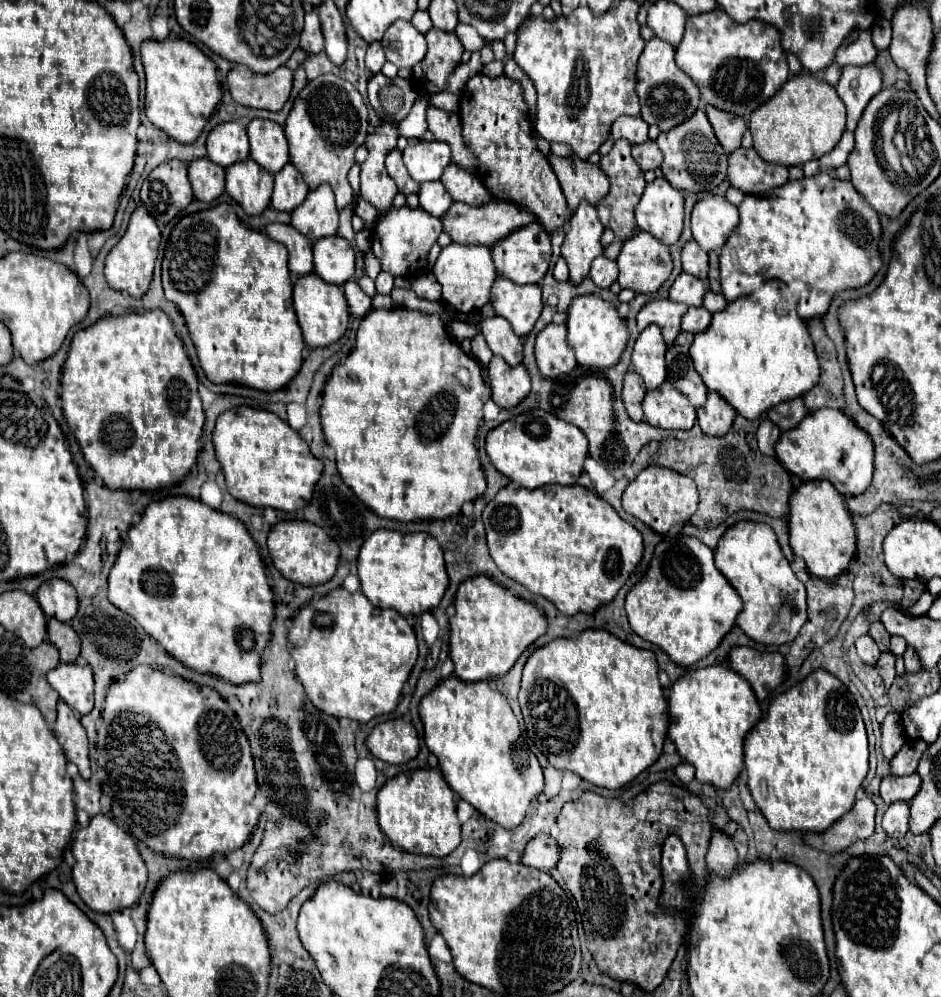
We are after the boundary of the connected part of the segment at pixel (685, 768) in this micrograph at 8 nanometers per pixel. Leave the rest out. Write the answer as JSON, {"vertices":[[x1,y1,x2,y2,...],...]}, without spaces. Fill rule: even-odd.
{"vertices":[[680,763,674,771,676,771,678,779,680,779,684,785,688,785,688,783,694,779,694,769,692,769,692,765,688,765,688,763]]}

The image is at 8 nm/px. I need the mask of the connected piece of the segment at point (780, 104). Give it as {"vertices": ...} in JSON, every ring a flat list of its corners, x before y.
{"vertices":[[808,71,792,75,784,87,750,117,750,133,756,153,760,153,764,161,774,161,786,167,820,159,838,145,844,129,846,107,836,95,836,89]]}

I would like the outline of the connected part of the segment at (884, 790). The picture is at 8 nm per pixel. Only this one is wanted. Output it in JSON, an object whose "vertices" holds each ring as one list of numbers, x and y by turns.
{"vertices":[[912,773,912,775,886,775,880,783,880,797,884,799,884,803,894,803,894,801,906,801,910,803,912,797,918,793,920,789,920,775]]}

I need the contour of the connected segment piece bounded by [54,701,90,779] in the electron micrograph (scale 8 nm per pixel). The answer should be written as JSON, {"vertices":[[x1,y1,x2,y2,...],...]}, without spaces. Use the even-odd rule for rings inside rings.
{"vertices":[[64,701,58,703,58,719,54,723,54,737,62,745,68,761,72,761,84,779,90,779,88,737,80,725,80,717]]}

